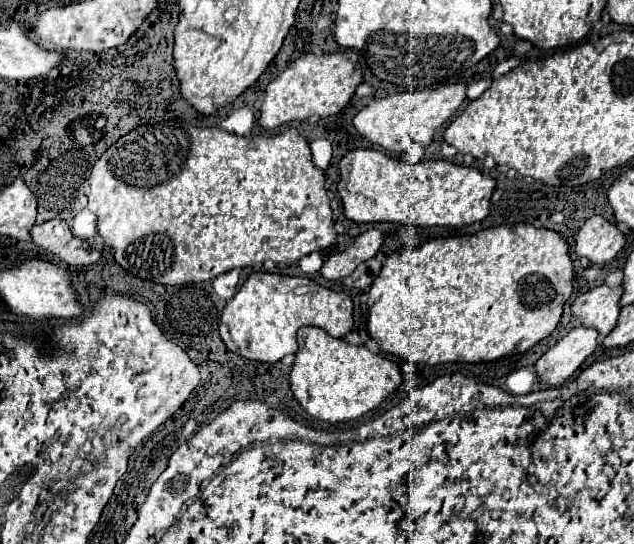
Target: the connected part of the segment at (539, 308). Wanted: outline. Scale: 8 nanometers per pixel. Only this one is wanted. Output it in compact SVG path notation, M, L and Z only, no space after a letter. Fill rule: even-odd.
M514 224L514 226L496 226L482 230L472 236L452 236L452 238L434 238L428 240L424 246L406 250L402 254L392 254L386 258L380 276L372 282L372 288L368 292L368 334L372 340L378 342L380 351L414 364L444 364L444 362L492 362L512 352L526 352L540 340L552 334L552 330L558 326L562 316L562 306L572 294L572 260L570 260L570 248L566 240L546 228L534 228L528 224Z

